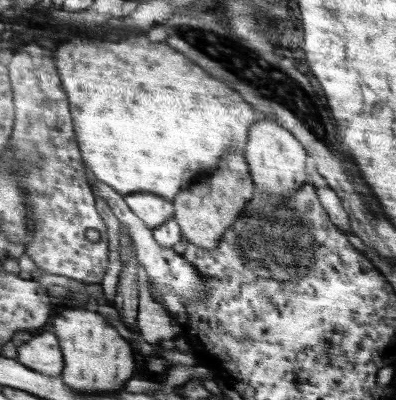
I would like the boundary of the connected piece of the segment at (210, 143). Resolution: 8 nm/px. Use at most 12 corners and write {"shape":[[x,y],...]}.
{"shape":[[145,37],[59,49],[82,157],[173,202],[261,119]]}

